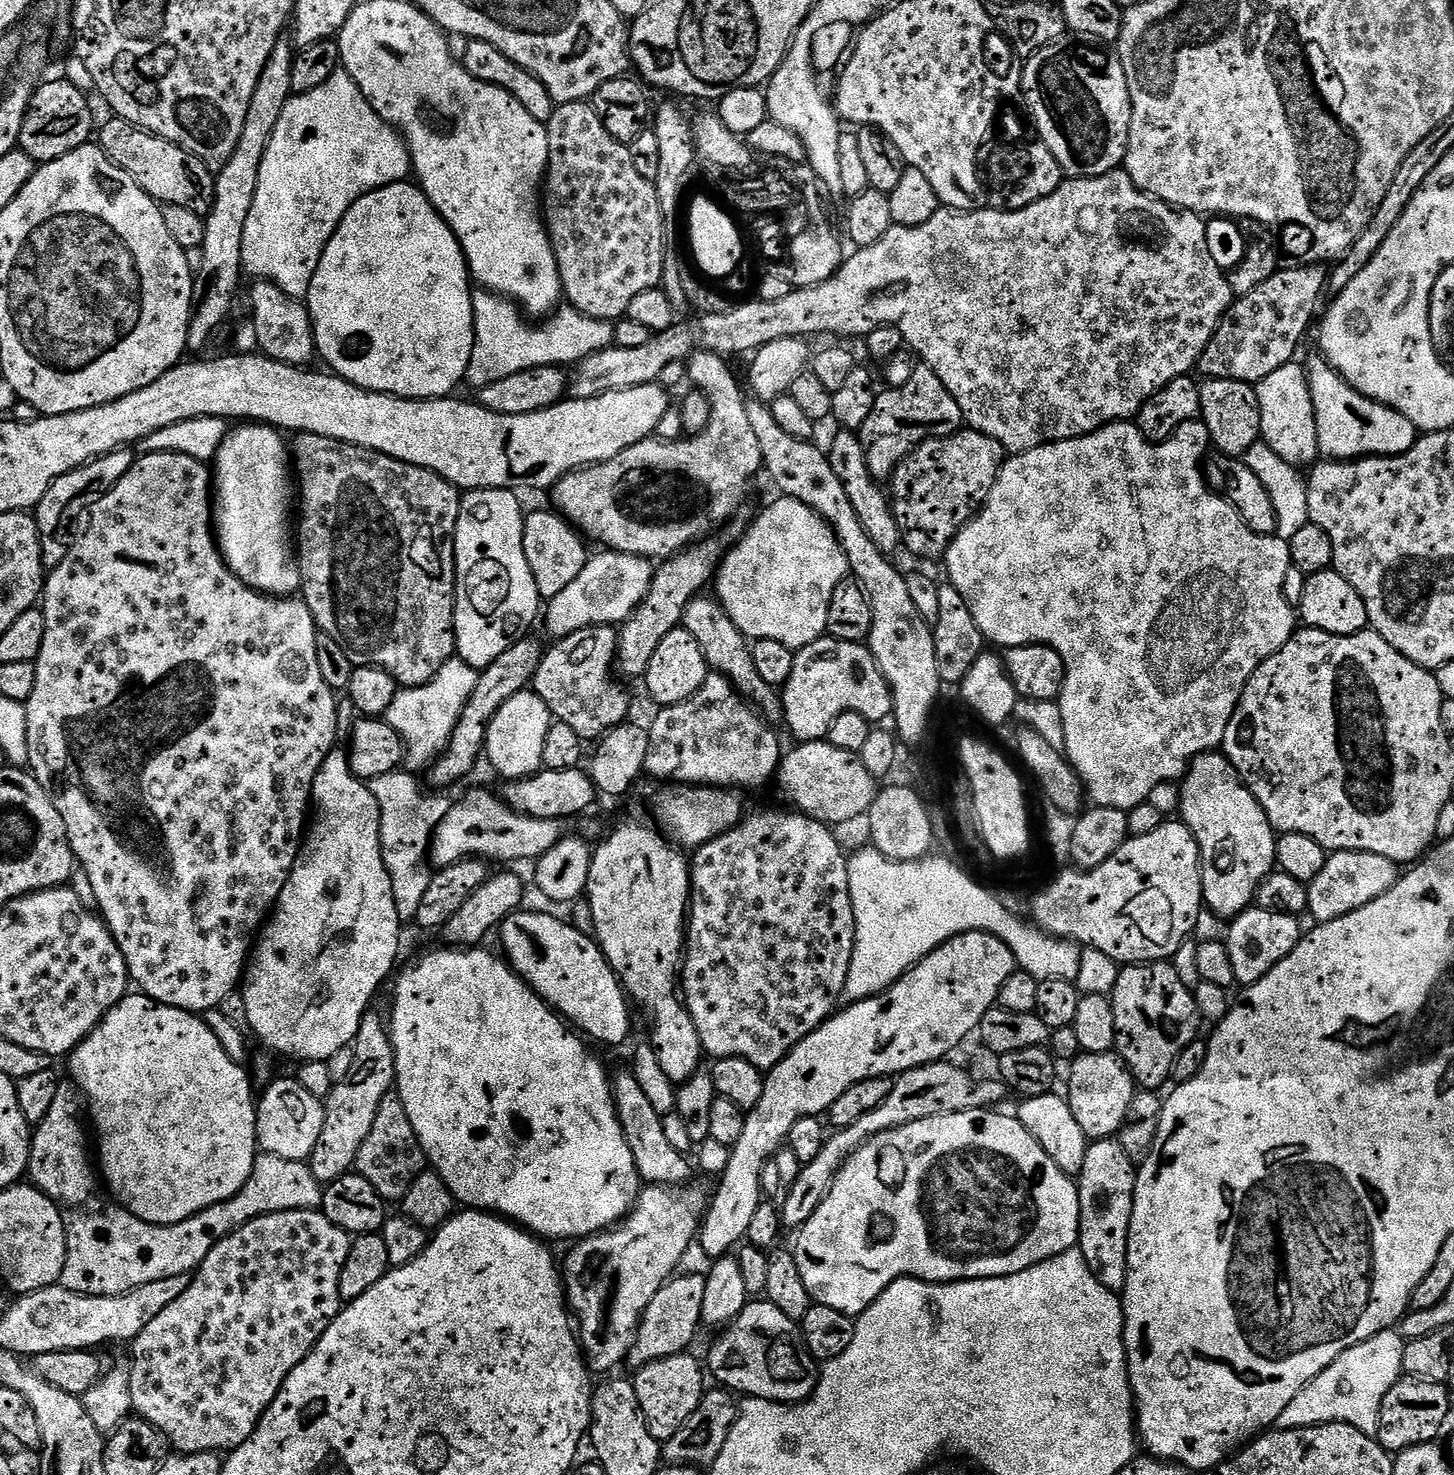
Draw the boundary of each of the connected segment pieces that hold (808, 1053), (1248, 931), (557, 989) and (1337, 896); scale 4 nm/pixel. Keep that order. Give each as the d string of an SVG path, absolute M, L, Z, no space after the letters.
M964 932L921 958L902 979L891 984L886 991L879 992L869 1000L849 1003L845 1012L837 1011L810 1035L802 1038L802 1042L798 1042L798 1046L794 1046L790 1054L786 1054L786 1058L767 1073L762 1098L758 1101L758 1106L747 1113L742 1138L738 1138L738 1142L732 1147L730 1166L726 1166L724 1175L719 1177L717 1184L720 1185L717 1186L716 1193L711 1193L710 1207L698 1233L698 1244L704 1247L708 1258L729 1255L747 1237L750 1221L762 1203L762 1170L765 1163L775 1157L776 1151L785 1147L794 1122L807 1116L819 1117L820 1112L827 1113L832 1103L842 1098L842 1094L846 1094L846 1090L850 1090L850 1086L858 1082L879 1076L895 1078L911 1068L935 1064L951 1057L948 1055L971 1032L973 1035L979 1029L982 1014L997 1007L996 999L1002 982L1006 982L1006 978L1010 978L1010 974L1017 971L1017 968L1010 946L1006 946L1006 942L998 939L993 932Z
M1255 906L1235 917L1231 921L1232 929L1229 930L1228 936L1226 935L1226 943L1230 962L1234 962L1236 984L1247 986L1270 974L1270 970L1274 970L1274 966L1278 966L1278 962L1282 962L1282 958L1286 958L1286 954L1294 950L1294 946L1298 946L1302 935L1300 923L1295 916L1274 914L1270 910Z
M524 911L512 912L498 929L507 963L511 964L512 969L547 1002L548 1007L559 1013L569 1025L575 1026L581 1033L589 1032L594 1039L601 1040L604 1044L622 1043L632 1028L632 1016L628 1013L630 1000L599 944L589 933L587 936L586 933L579 932L574 925L567 924L548 912Z
M1333 852L1322 866L1318 878L1308 883L1308 911L1316 924L1334 922L1354 910L1362 910L1370 902L1382 898L1396 885L1401 869L1390 858L1369 852Z

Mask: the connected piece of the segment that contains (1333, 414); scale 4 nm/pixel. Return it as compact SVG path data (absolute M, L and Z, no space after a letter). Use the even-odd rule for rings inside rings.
M1315 354L1306 363L1308 389L1314 406L1319 455L1329 460L1359 460L1366 456L1397 456L1416 445L1418 430L1398 410L1374 402L1351 388L1323 355Z

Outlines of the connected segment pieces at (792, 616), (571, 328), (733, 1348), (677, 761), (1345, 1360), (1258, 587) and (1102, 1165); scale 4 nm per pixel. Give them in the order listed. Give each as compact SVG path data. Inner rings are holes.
M792 497L777 499L729 547L714 577L714 596L749 641L773 640L799 650L827 633L830 598L850 571L836 532L823 517Z
M476 290L472 294L472 309L474 310L474 354L470 354L470 366L466 377L467 383L472 383L476 390L490 386L490 382L498 382L498 378L510 378L510 374L518 374L522 370L541 368L547 364L557 366L575 366L585 360L590 354L600 352L603 348L613 347L614 328L609 321L595 320L582 314L571 306L557 307L543 322L535 328L526 319L525 313L513 304L506 296L497 296L487 290Z
M760 1298L750 1302L742 1310L742 1314L738 1314L738 1318L717 1336L720 1337L713 1342L712 1349L708 1352L708 1364L706 1360L707 1371L711 1379L713 1376L717 1380L717 1385L736 1394L744 1392L740 1394L745 1397L773 1400L779 1404L798 1404L801 1400L808 1399L816 1389L818 1361L811 1350L804 1346L804 1338L797 1321L786 1318L786 1314L782 1314L778 1306L768 1303L767 1299Z
M709 671L698 694L681 704L661 707L647 725L650 750L645 773L656 780L707 784L713 788L760 788L777 775L782 759L780 740L771 723L737 692L727 676Z
M1389 1330L1374 1334L1374 1338L1366 1338L1366 1342L1358 1342L1358 1346L1350 1346L1316 1380L1311 1380L1302 1391L1282 1410L1275 1427L1313 1428L1315 1424L1349 1424L1362 1434L1375 1437L1380 1428L1380 1411L1382 1398L1390 1394L1390 1390L1402 1378L1402 1354L1406 1341L1399 1331Z
M1117 422L1107 424L1096 432L1088 432L1085 436L1079 436L1073 440L1056 440L1052 444L1043 444L1034 450L1026 450L1025 452L1009 455L1000 468L996 485L990 490L988 501L984 503L983 508L979 512L973 515L967 526L954 537L952 545L942 557L943 563L948 563L947 579L958 590L958 594L962 594L962 598L966 598L966 606L970 606L970 614L974 614L974 622L978 622L978 630L982 630L985 641L992 643L993 640L994 643L1001 644L1001 649L1004 650L1026 646L1027 644L1048 644L1054 650L1058 650L1058 654L1064 663L1064 685L1058 697L1060 713L1062 714L1062 730L1064 731L1064 747L1062 751L1068 763L1076 771L1076 775L1079 776L1087 795L1091 799L1093 796L1093 801L1102 806L1114 806L1115 808L1127 810L1145 803L1150 790L1154 790L1154 786L1158 786L1167 780L1179 781L1184 773L1188 771L1188 765L1197 756L1202 755L1203 752L1219 749L1224 742L1226 726L1230 726L1230 718L1242 698L1246 682L1252 677L1254 670L1258 670L1258 666L1262 666L1262 662L1266 662L1266 658L1270 658L1278 650L1282 650L1282 646L1286 646L1286 642L1298 628L1297 613L1294 611L1293 605L1286 602L1286 594L1284 593L1286 570L1292 567L1292 555L1288 549L1288 541L1280 539L1277 535L1259 536L1254 534L1248 529L1246 522L1242 522L1242 518L1236 513L1234 506L1227 498L1221 495L1220 492L1218 494L1208 489L1208 484L1204 481L1204 472L1200 469L1200 463L1203 462L1204 455L1207 452L1210 452L1210 441L1208 431L1203 422L1193 422L1178 426L1178 430L1170 438L1159 442L1147 440L1135 423Z
M1119 1139L1091 1141L1086 1150L1086 1162L1078 1177L1080 1189L1080 1253L1086 1258L1086 1266L1112 1292L1123 1293L1128 1269L1128 1239L1130 1218L1134 1210L1137 1165L1126 1158Z

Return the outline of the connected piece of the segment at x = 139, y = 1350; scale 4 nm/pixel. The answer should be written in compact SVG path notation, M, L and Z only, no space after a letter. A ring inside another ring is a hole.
M302 1208L293 1212L275 1212L259 1216L240 1228L235 1228L229 1236L218 1241L196 1269L190 1286L186 1286L179 1298L170 1302L170 1306L166 1306L166 1310L162 1310L162 1314L158 1314L158 1318L154 1318L154 1322L150 1322L150 1326L146 1326L146 1330L142 1330L142 1334L138 1334L135 1340L131 1341L132 1364L130 1363L128 1368L128 1393L132 1399L132 1412L139 1419L150 1422L150 1426L157 1428L167 1438L169 1445L180 1454L227 1454L242 1446L242 1442L246 1442L246 1438L254 1434L258 1422L264 1417L264 1411L282 1390L282 1382L286 1382L290 1370L294 1370L294 1366L298 1366L298 1362L302 1362L302 1358L310 1354L318 1338L322 1338L330 1322L334 1322L334 1318L339 1314L342 1301L338 1290L338 1278L342 1278L342 1266L346 1266L346 1254L350 1254L352 1242L353 1237L350 1233L334 1226L334 1222L330 1222L330 1218L326 1218L323 1211Z

